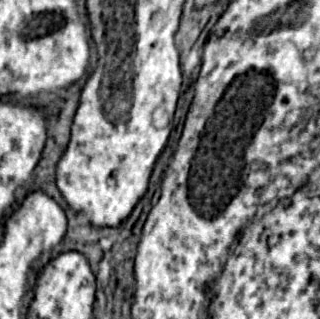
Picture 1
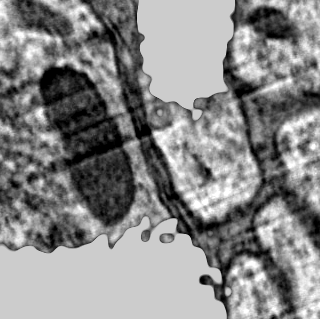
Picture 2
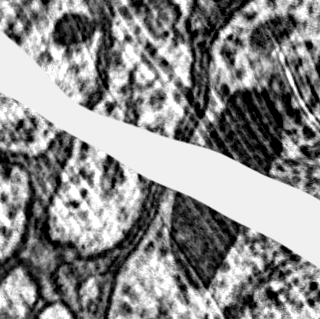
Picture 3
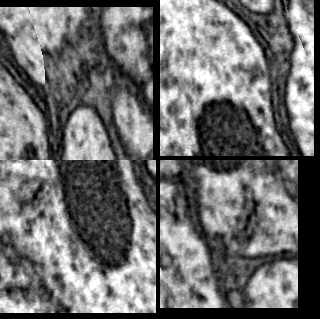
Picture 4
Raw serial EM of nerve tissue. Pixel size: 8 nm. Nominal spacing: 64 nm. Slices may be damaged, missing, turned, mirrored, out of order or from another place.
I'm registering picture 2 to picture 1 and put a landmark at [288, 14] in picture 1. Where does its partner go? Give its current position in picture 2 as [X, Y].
[31, 14]

